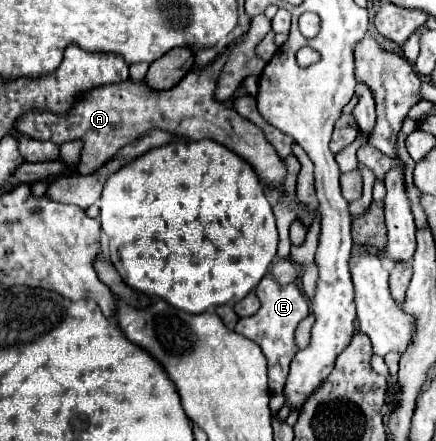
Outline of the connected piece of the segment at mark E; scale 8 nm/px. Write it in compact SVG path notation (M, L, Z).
M271 274L263 276L259 286L255 288L255 294L261 300L261 308L257 310L257 314L253 314L249 318L239 318L239 322L235 326L235 332L251 338L253 342L257 342L261 346L263 354L267 356L269 390L271 390L271 394L277 394L285 386L285 380L287 380L287 374L289 374L289 362L297 352L297 346L293 342L293 332L295 332L297 324L303 318L307 318L309 300L303 296L303 292L297 284L281 286Z

